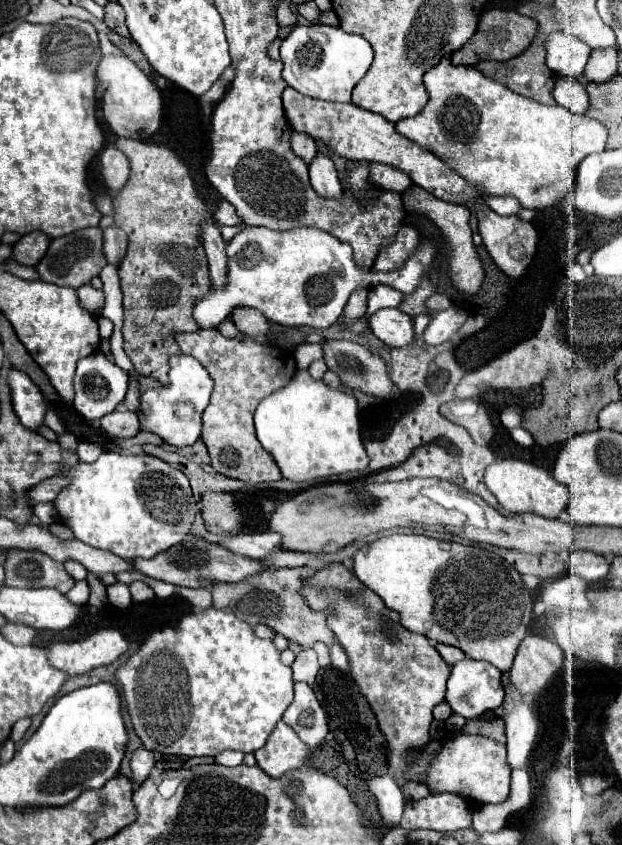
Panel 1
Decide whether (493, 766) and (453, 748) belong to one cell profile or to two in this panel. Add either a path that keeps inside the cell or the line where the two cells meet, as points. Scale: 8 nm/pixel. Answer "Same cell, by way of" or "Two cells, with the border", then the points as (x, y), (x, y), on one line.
Same cell, by way of (480, 761)

